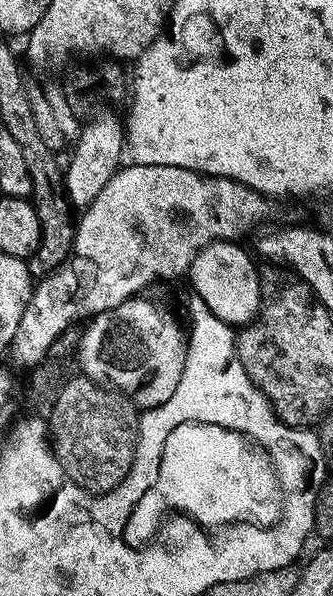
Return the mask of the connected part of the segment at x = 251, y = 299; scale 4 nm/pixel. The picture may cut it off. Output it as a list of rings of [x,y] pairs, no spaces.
[[[216,238],[214,241],[204,242],[195,252],[189,280],[191,291],[199,295],[209,306],[215,316],[234,327],[244,327],[255,319],[260,307],[261,285],[259,284],[260,268],[255,267],[256,260],[252,252],[238,247],[238,242]]]

